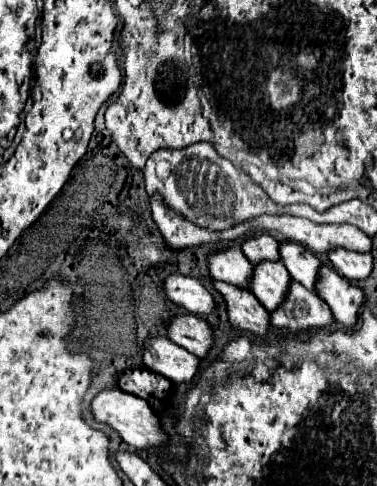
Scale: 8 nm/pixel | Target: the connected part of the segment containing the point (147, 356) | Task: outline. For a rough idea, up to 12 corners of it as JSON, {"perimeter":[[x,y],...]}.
{"perimeter":[[157,336],[145,340],[145,368],[191,382],[199,358]]}

